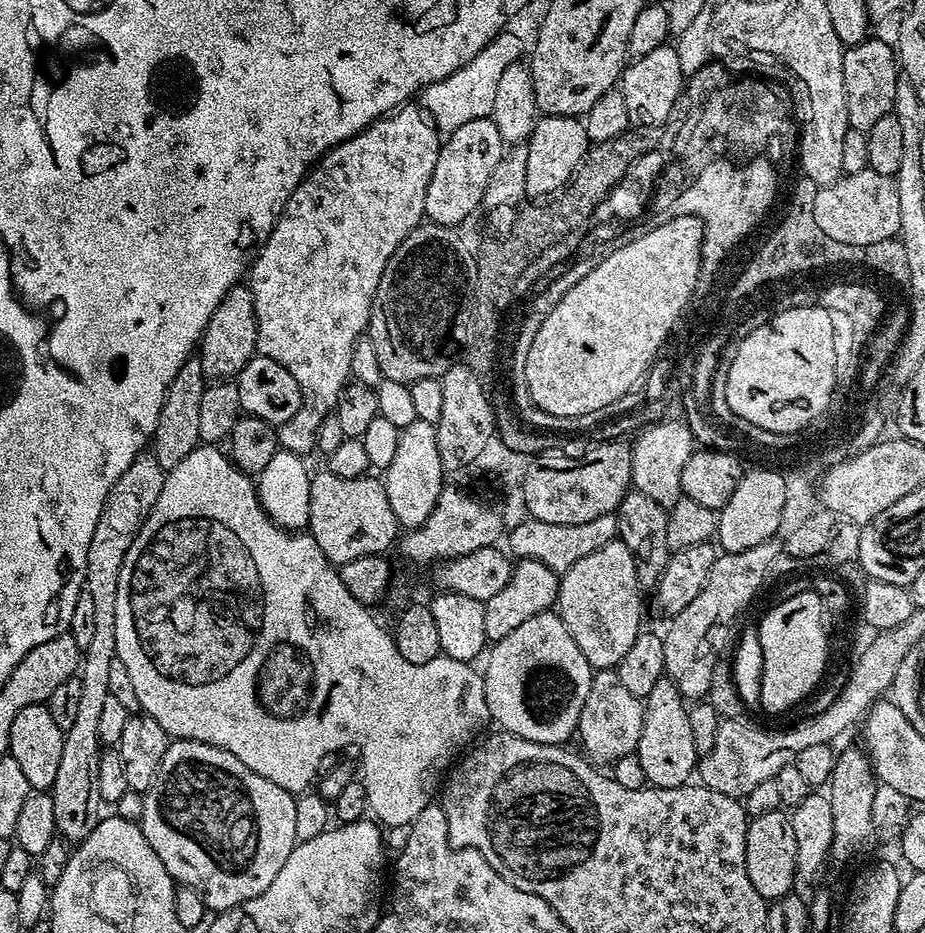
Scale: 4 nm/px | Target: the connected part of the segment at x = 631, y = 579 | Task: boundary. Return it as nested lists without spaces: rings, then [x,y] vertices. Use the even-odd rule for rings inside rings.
[[[614,539],[602,550],[594,550],[594,554],[586,554],[582,562],[574,562],[568,572],[560,576],[560,594],[558,597],[558,615],[560,621],[570,630],[570,638],[578,642],[578,650],[582,650],[582,658],[593,670],[612,670],[622,662],[622,657],[630,651],[634,638],[642,631],[640,624],[640,595],[642,589],[636,571],[634,558],[630,558],[630,550],[620,539]]]

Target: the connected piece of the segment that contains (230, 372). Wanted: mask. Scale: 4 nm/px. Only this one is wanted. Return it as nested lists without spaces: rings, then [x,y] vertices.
[[[251,287],[231,288],[214,310],[203,336],[198,341],[198,349],[200,348],[198,359],[205,377],[216,382],[228,382],[239,376],[246,362],[250,362],[250,358],[257,355],[257,334],[258,326]]]

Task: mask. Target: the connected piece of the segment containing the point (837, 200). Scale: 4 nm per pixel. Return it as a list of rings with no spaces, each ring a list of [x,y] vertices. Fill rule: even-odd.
[[[870,167],[858,174],[843,175],[833,184],[817,187],[816,194],[814,219],[822,234],[834,242],[870,246],[874,242],[895,240],[906,220],[900,206],[902,192],[895,179],[886,174],[878,174]]]

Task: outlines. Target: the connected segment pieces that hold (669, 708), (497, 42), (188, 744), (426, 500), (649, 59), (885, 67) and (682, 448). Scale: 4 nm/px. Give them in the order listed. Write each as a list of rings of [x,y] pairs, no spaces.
[[[662,679],[655,684],[654,690],[644,700],[644,725],[642,738],[638,738],[635,753],[638,762],[642,762],[642,770],[646,773],[648,784],[654,788],[670,788],[672,778],[682,778],[682,783],[687,785],[694,774],[672,774],[672,764],[688,764],[695,773],[698,768],[698,753],[694,746],[694,734],[690,734],[690,718],[686,701],[681,696],[678,686],[673,680]]]
[[[512,30],[501,32],[485,48],[478,50],[478,54],[474,54],[474,58],[466,62],[466,66],[454,70],[454,74],[420,91],[418,93],[419,107],[432,117],[432,123],[444,134],[458,130],[458,126],[466,122],[474,122],[474,118],[491,117],[498,82],[502,78],[502,70],[506,70],[508,64],[517,63],[523,52],[525,55],[526,44],[524,48],[523,42],[512,33]]]
[[[176,738],[169,743],[156,781],[144,796],[144,813],[138,823],[146,842],[150,842],[173,881],[198,890],[209,910],[219,914],[242,902],[250,902],[250,898],[258,898],[258,894],[278,878],[278,870],[286,866],[286,858],[290,858],[298,843],[294,834],[295,809],[293,793],[282,790],[282,786],[274,786],[274,782],[262,778],[262,774],[254,774],[254,770],[238,762],[230,750]]]
[[[416,419],[414,422],[410,422],[410,426],[400,429],[398,451],[394,453],[390,466],[383,469],[382,483],[386,490],[386,498],[390,498],[390,510],[394,510],[394,518],[401,529],[417,528],[422,526],[422,522],[426,522],[426,518],[430,518],[430,514],[446,486],[444,476],[446,477],[446,469],[442,466],[441,455],[438,454],[436,425]]]
[[[671,43],[650,50],[650,54],[635,57],[625,67],[618,89],[625,95],[629,122],[636,130],[656,130],[660,121],[671,121],[676,103],[681,103],[686,88],[686,77],[682,66],[678,66],[678,54]]]
[[[875,38],[847,45],[842,58],[842,78],[846,78],[848,127],[868,133],[874,122],[892,115],[898,79],[898,52],[893,45],[891,48],[886,41]]]
[[[661,419],[649,424],[632,444],[632,483],[637,492],[654,498],[663,508],[670,509],[682,495],[682,470],[694,451],[694,439],[687,423]]]

